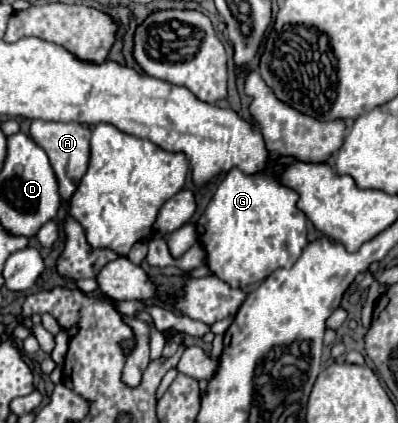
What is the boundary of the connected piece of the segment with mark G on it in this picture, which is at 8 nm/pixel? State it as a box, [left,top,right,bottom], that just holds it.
[197,163,307,287]

